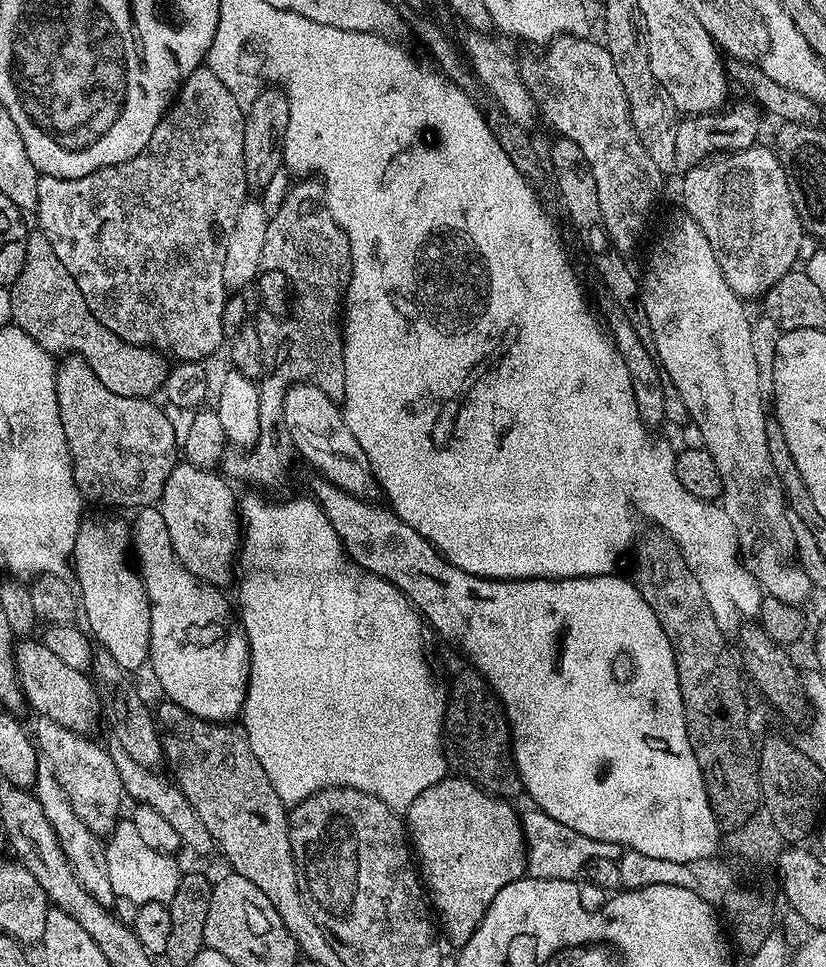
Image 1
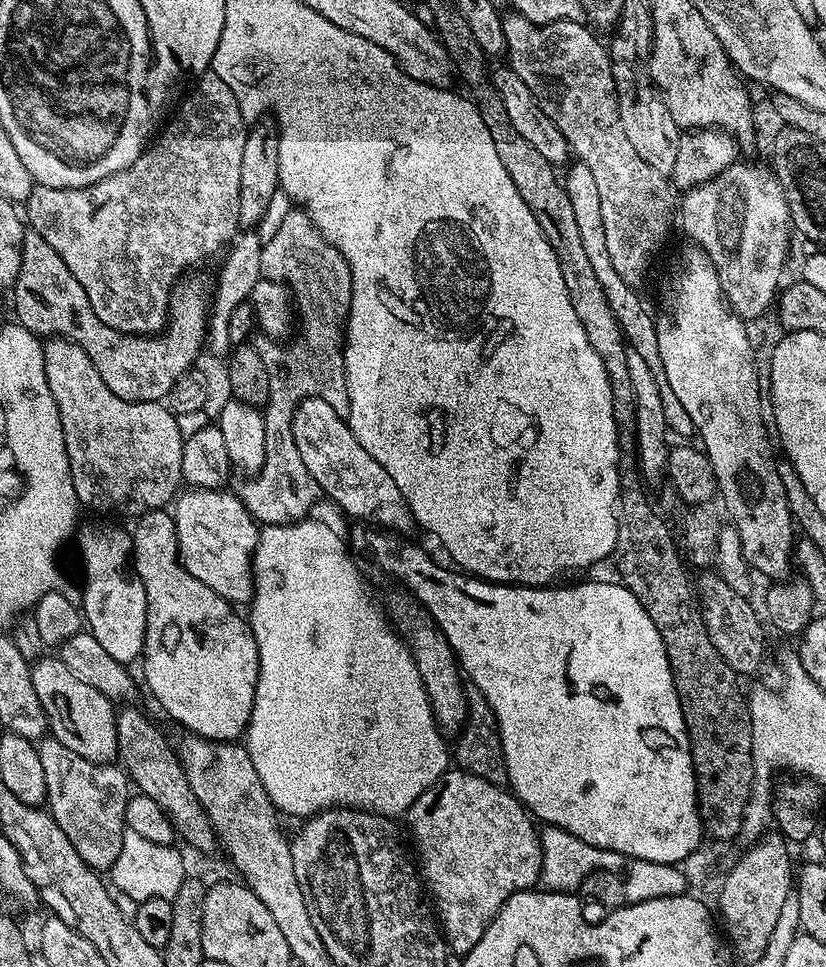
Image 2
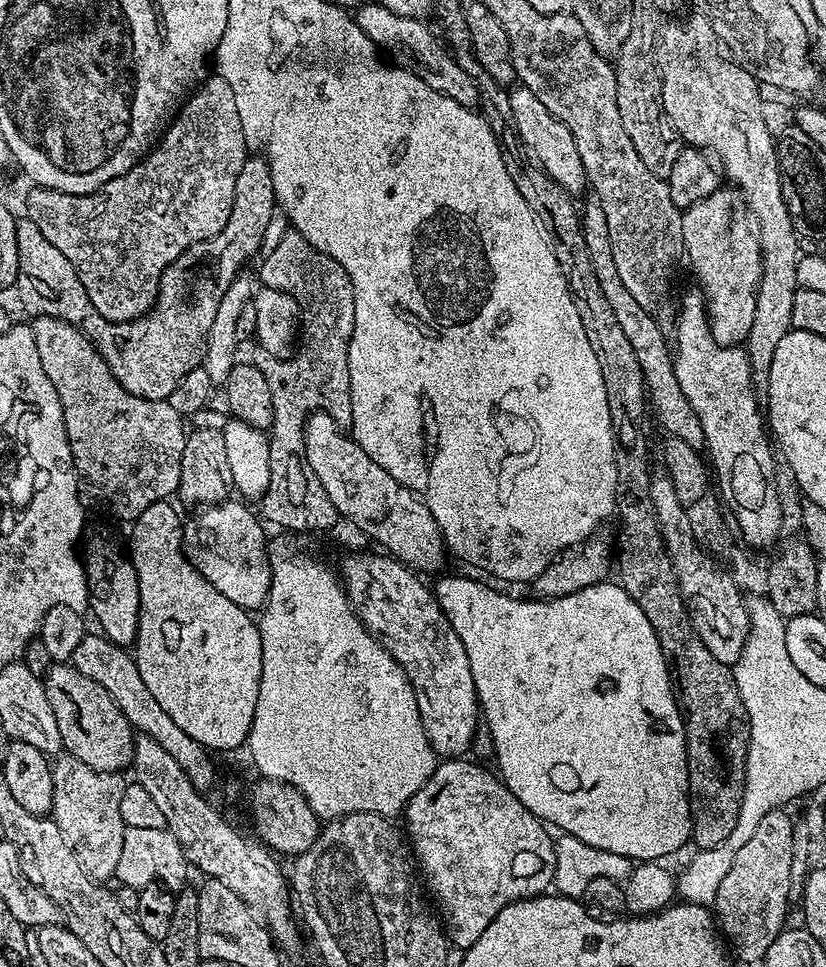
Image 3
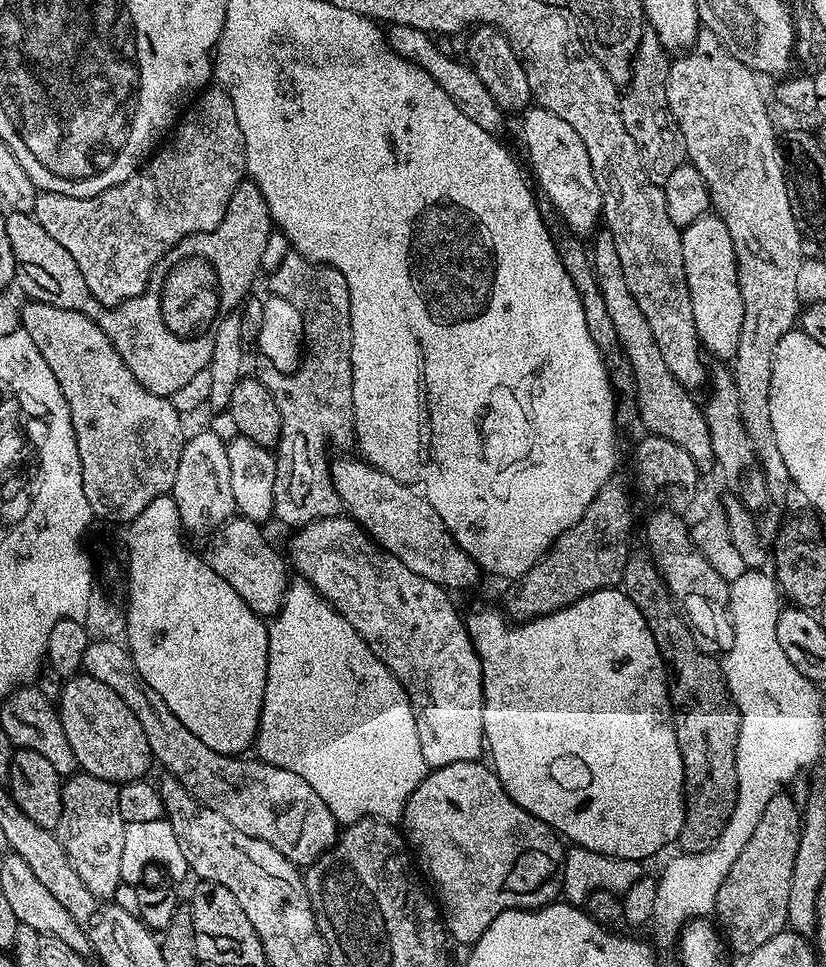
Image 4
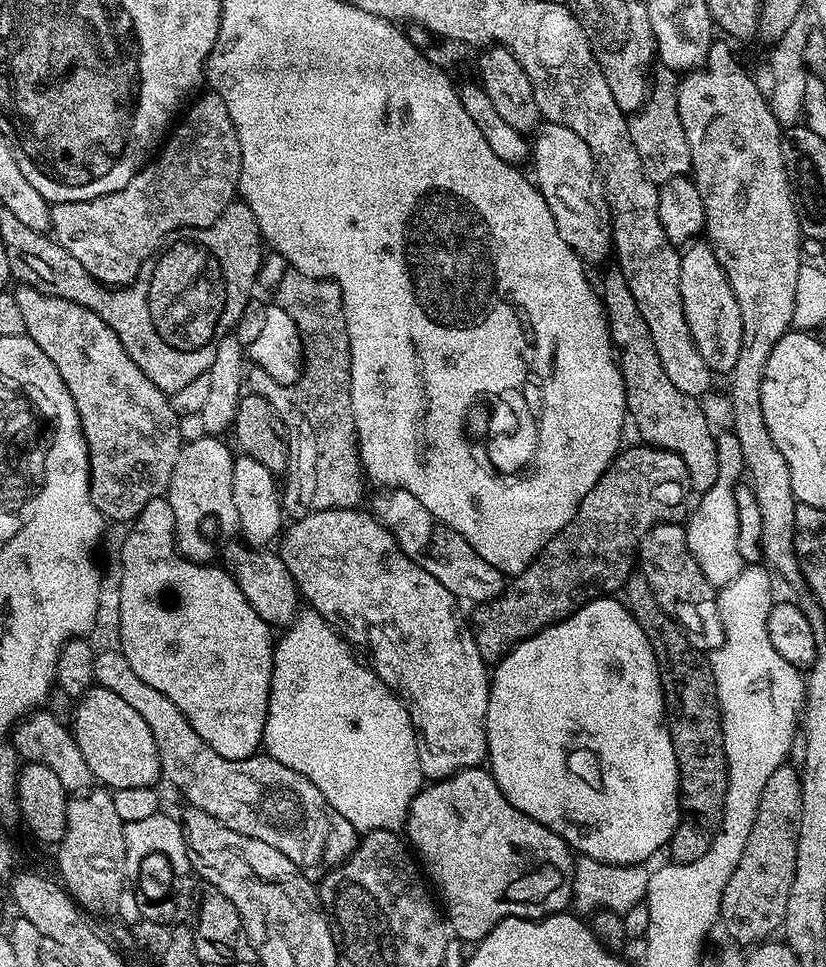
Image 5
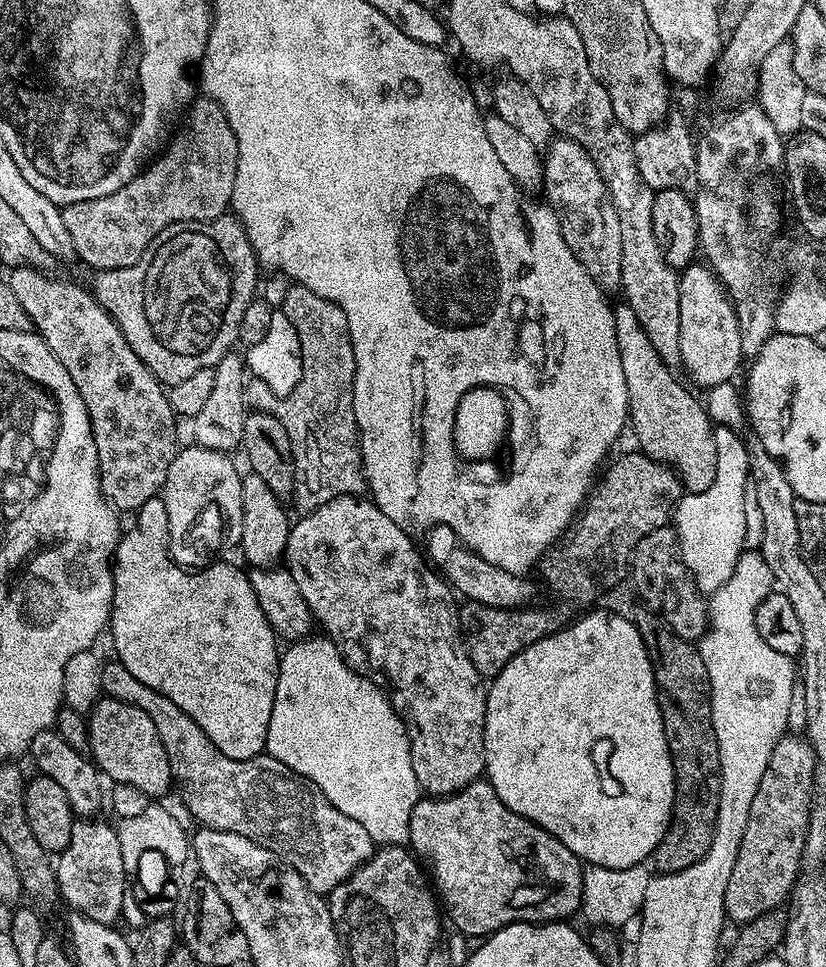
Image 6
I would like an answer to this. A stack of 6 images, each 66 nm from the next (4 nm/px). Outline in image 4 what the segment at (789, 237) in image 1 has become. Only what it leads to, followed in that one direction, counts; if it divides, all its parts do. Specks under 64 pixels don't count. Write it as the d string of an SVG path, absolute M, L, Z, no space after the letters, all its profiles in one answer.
M706 214L681 231L680 241L700 347L709 357L717 356L720 362L731 361L738 350L738 338L742 335L744 307L740 279L736 273L736 251L726 230L726 222L715 214Z

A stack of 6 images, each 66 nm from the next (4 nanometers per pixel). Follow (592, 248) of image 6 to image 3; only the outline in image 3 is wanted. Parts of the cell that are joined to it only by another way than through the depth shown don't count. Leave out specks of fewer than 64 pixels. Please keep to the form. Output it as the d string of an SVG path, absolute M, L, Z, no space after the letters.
M513 87L508 97L514 110L514 123L518 130L522 130L522 139L526 141L526 146L530 146L534 158L538 158L546 174L550 174L550 178L554 178L554 182L558 182L558 186L562 186L568 193L578 194L586 188L584 167L578 154L578 145L574 143L574 134L570 134L564 123L554 118L554 114L550 114L550 110L546 110L546 106L542 106L542 102L538 102L538 98L534 98L528 88Z

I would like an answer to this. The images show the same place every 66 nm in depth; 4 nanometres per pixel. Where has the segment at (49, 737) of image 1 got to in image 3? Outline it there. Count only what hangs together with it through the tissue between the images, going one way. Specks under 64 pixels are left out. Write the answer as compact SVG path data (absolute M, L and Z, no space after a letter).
M67 754L52 760L54 774L54 806L50 819L62 830L62 838L70 842L82 870L91 880L111 881L118 870L118 858L122 858L122 790L125 777L118 772L90 770L86 762Z

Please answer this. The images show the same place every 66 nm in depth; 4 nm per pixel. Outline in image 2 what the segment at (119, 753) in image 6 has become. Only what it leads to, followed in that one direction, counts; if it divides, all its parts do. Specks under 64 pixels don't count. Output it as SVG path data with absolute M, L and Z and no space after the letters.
M51 654L32 664L32 681L38 693L38 702L42 702L42 710L46 710L51 739L70 746L74 754L82 754L82 758L95 764L106 764L117 759L117 709L106 694L94 690L94 686L86 686L86 682L78 682L72 671Z

